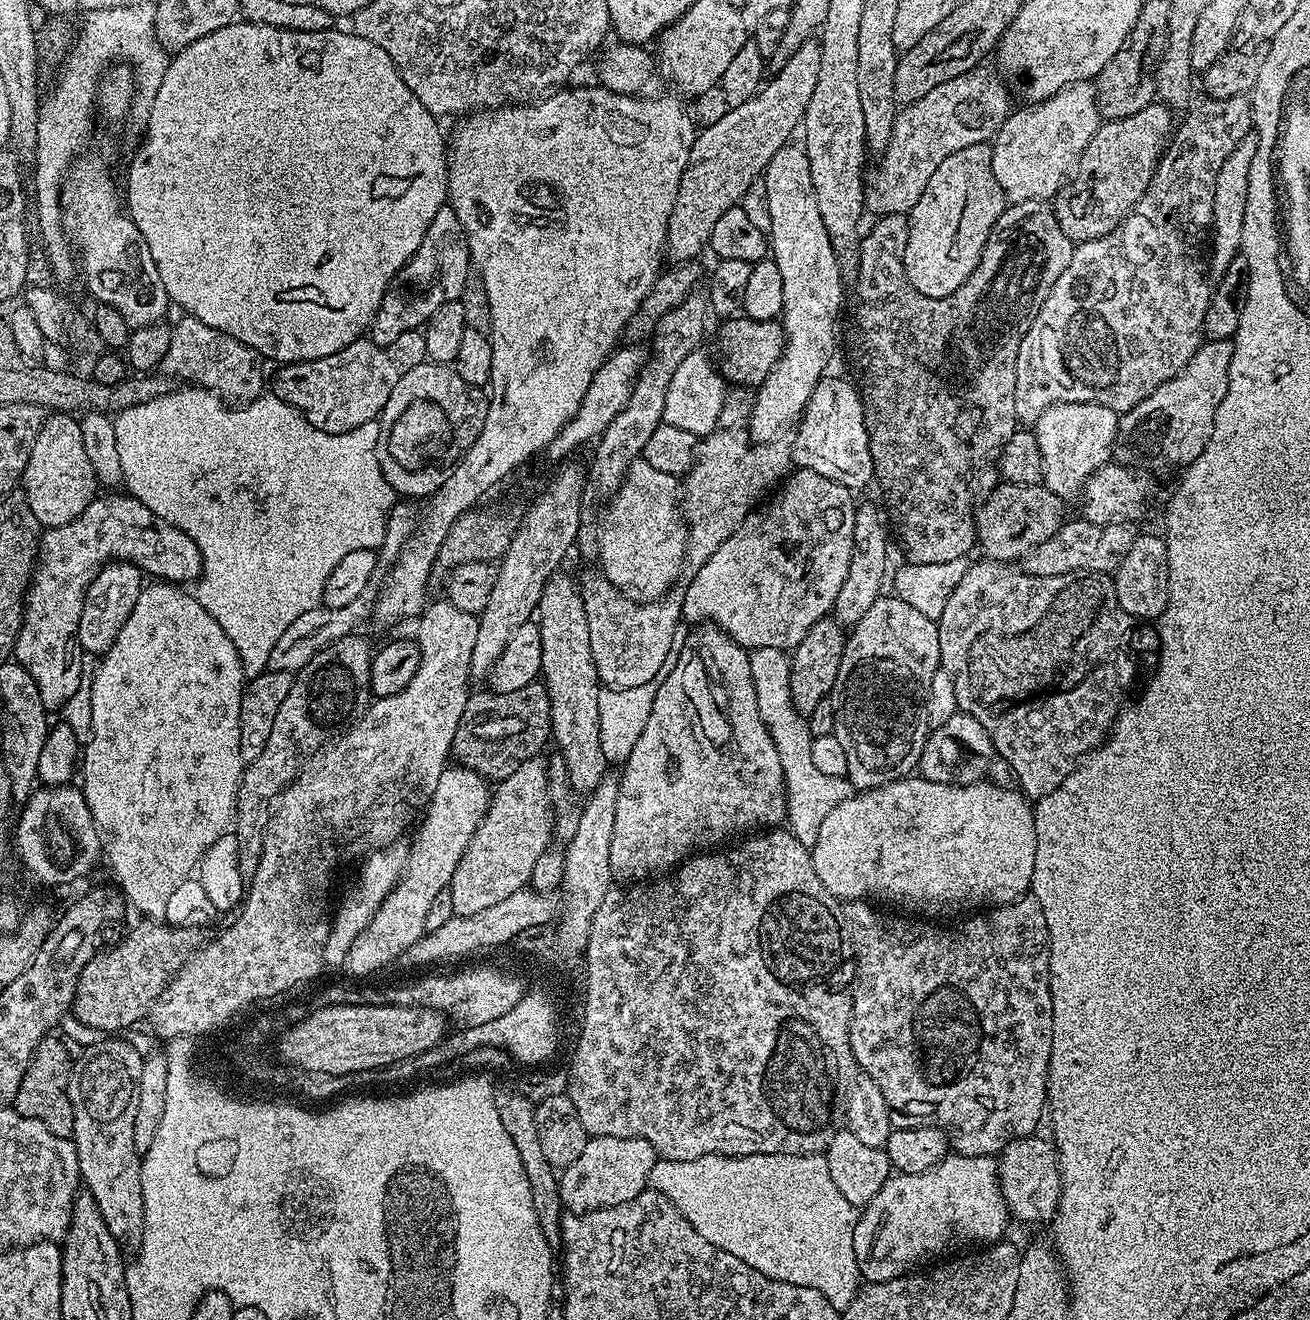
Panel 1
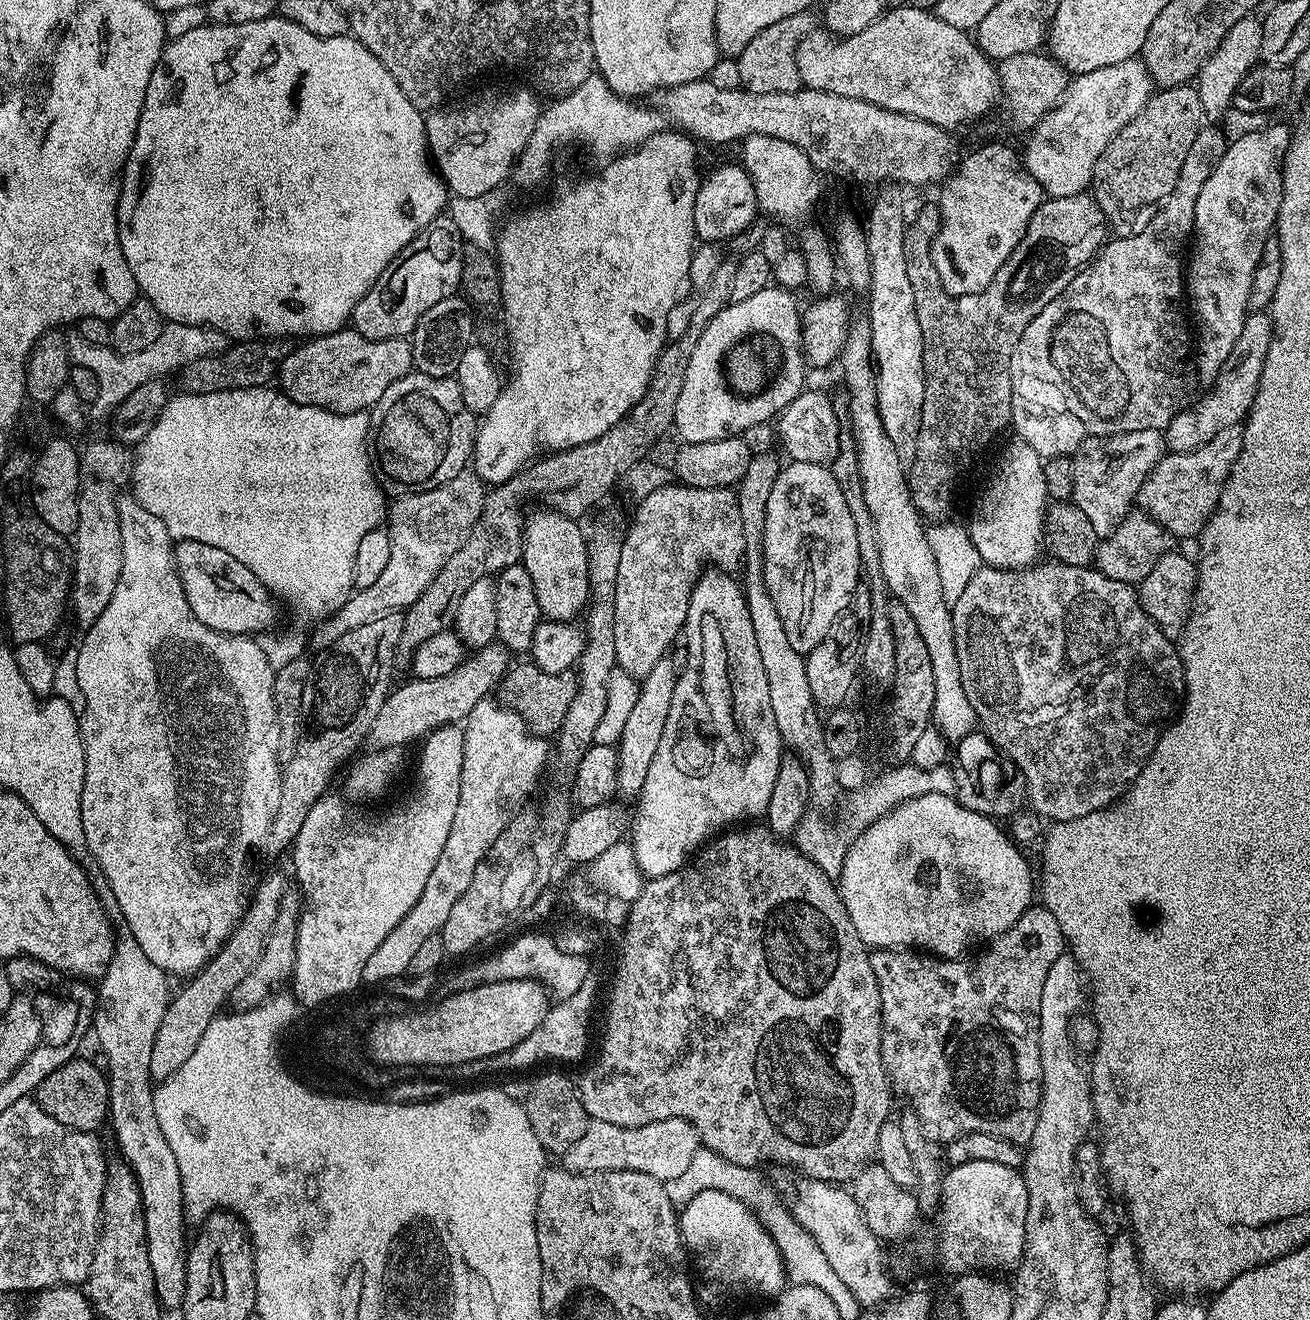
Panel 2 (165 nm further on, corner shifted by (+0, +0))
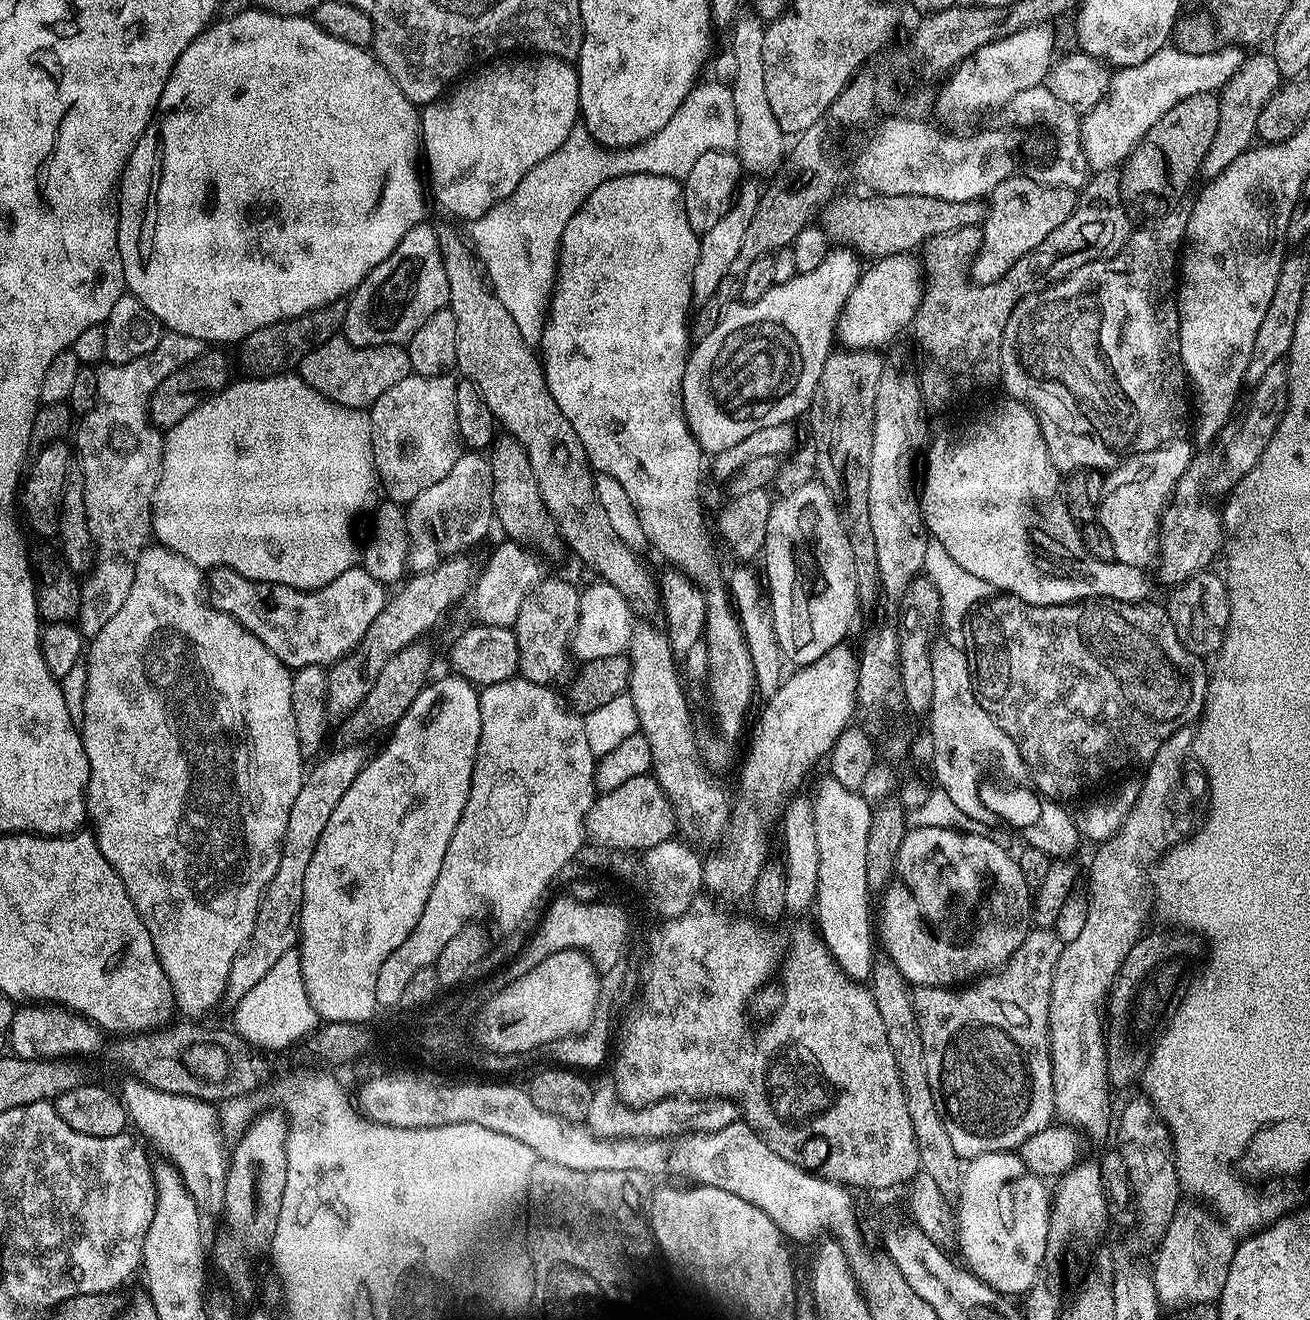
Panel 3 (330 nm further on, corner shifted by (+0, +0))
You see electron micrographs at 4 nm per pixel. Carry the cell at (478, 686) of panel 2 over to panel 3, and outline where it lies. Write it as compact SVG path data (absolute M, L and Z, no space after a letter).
M339 747L330 756L321 755L316 764L307 769L302 786L298 790L298 798L294 798L294 806L290 806L290 822L286 822L286 834L280 847L278 870L274 870L274 878L264 891L260 900L258 918L254 922L254 930L248 939L248 945L241 950L240 956L234 958L234 966L230 968L228 990L229 1001L241 1000L270 970L278 958L286 954L286 950L296 948L300 938L300 911L302 910L302 882L306 878L306 866L310 866L310 858L314 858L314 846L318 846L318 838L322 830L326 830L326 822L342 799L342 794L354 782L362 767L362 759L355 747Z

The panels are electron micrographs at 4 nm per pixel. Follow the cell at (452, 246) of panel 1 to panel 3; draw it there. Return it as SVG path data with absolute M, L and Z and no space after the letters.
M421 222L412 227L398 242L394 254L386 258L367 278L356 287L355 292L347 297L348 309L342 335L354 346L359 348L373 348L374 346L386 346L387 344L407 345L408 339L417 332L438 310L448 307L450 298L450 286L446 278L446 270L442 266L442 254L440 253L440 240L436 237L435 227L428 222Z

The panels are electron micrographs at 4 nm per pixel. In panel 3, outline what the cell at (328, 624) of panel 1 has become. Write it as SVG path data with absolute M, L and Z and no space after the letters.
M465 451L450 466L450 474L442 478L442 482L434 482L434 486L426 486L418 498L407 505L406 515L410 525L412 547L410 549L410 568L413 573L425 572L440 561L457 554L469 551L471 544L476 544L491 528L494 528L494 482L492 481L491 463L481 453Z

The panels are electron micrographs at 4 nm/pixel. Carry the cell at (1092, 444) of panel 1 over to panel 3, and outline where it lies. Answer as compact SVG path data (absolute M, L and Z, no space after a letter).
M1181 438L1179 440L1171 440L1169 444L1164 444L1163 447L1159 448L1154 452L1147 452L1133 455L1131 458L1125 459L1123 463L1121 463L1120 467L1109 471L1107 473L1108 478L1103 481L1103 493L1099 497L1098 503L1098 523L1100 527L1106 530L1106 534L1110 534L1110 543L1114 546L1114 554L1116 555L1115 563L1125 564L1126 566L1130 566L1131 568L1142 568L1147 569L1149 567L1148 564L1155 565L1158 560L1158 537L1161 535L1161 516L1165 512L1165 509L1168 507L1168 502L1172 496L1172 494L1176 491L1176 487L1174 486L1174 482L1180 478L1184 478L1189 475L1190 469L1188 468L1192 464L1192 448L1193 445L1189 443L1187 444L1187 439Z

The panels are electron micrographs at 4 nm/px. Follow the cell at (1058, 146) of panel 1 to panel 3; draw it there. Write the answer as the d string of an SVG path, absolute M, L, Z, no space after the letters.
M1166 46L1150 54L1146 62L1138 62L1138 66L1119 69L1098 106L1080 122L1080 137L1089 165L1096 170L1123 165L1166 110L1174 110L1178 102L1199 92L1219 93L1243 67L1246 56L1240 52L1243 51L1233 46L1206 54L1186 54L1181 48Z

